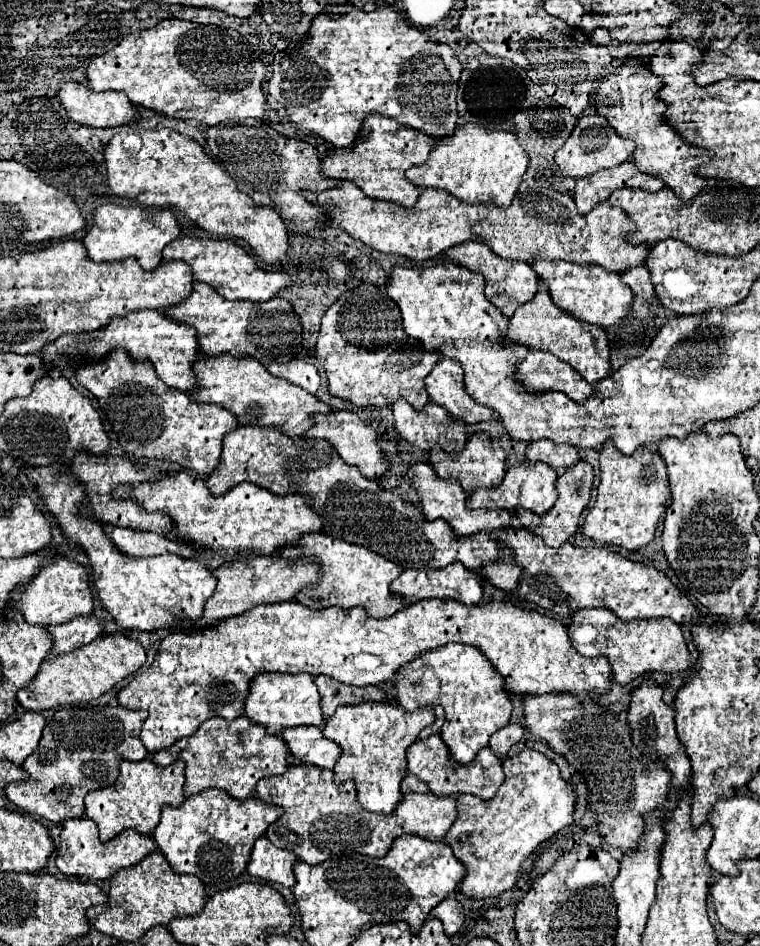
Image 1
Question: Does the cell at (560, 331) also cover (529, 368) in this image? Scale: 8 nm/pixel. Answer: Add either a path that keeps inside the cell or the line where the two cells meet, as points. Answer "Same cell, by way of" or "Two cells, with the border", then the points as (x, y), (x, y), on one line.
Two cells, with the border (529, 350), (549, 351), (558, 359), (569, 363), (588, 383), (593, 384)

